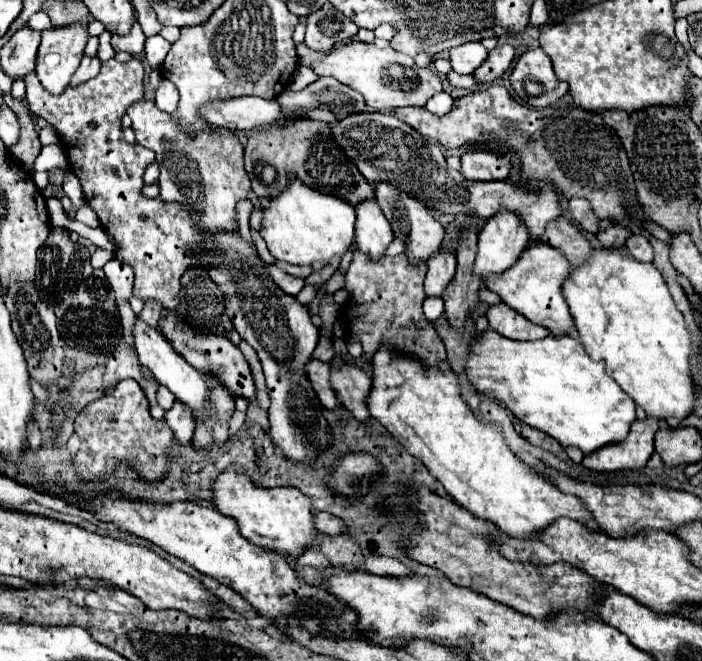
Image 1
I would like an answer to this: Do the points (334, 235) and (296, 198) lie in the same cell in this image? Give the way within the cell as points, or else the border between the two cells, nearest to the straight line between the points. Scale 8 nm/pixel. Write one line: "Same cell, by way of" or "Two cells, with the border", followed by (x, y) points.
Same cell, by way of (314, 215)

